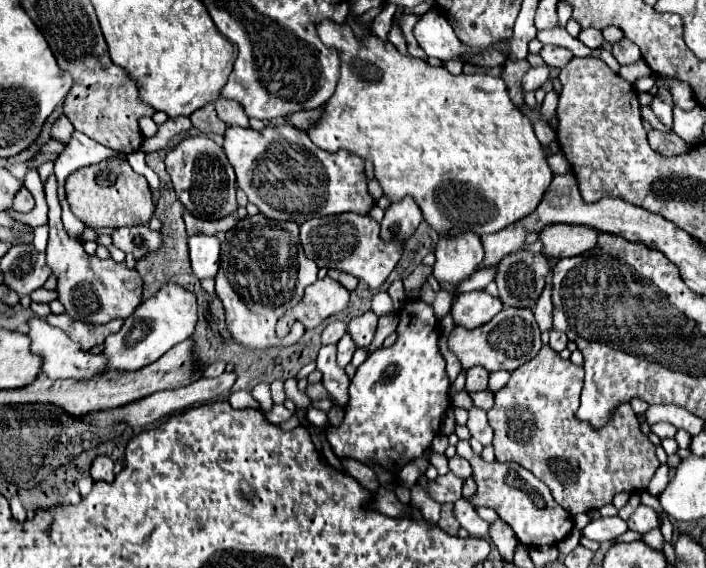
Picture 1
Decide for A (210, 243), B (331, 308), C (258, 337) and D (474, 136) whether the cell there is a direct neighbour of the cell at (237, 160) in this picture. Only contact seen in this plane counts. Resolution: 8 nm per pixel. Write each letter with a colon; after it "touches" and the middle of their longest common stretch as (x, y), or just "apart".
A: apart
B: apart
C: touches (278, 221)
D: touches (333, 151)

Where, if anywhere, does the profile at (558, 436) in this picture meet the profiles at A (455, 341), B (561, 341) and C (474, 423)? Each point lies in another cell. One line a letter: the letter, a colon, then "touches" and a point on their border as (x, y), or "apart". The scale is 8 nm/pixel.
A: touches (528, 360)
B: touches (552, 348)
C: touches (490, 426)

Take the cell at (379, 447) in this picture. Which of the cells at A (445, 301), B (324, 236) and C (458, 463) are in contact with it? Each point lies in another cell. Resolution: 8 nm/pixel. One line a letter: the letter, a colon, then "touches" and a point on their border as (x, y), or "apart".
A: touches (434, 314)
B: apart
C: apart

